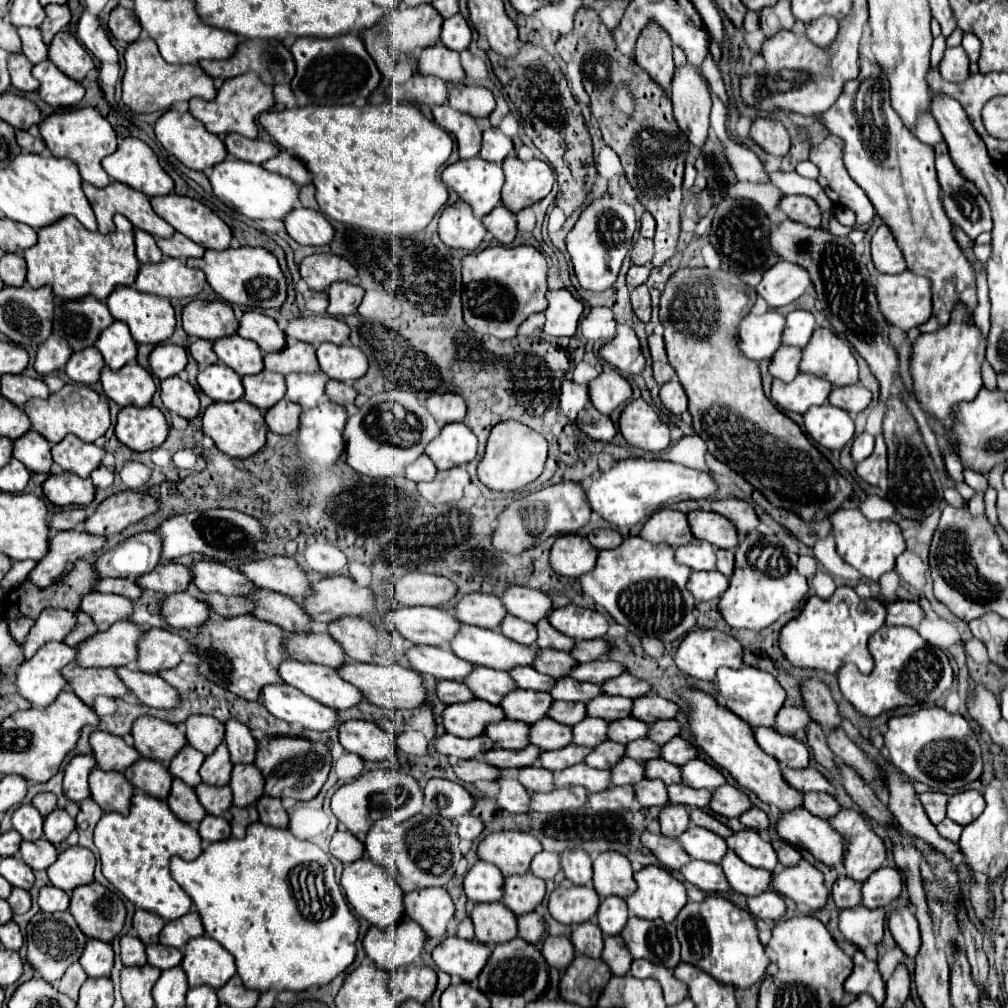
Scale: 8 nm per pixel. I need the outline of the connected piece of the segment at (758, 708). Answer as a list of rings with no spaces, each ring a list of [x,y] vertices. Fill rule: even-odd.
[[[722,667],[716,677],[716,687],[720,689],[720,697],[726,709],[744,719],[752,729],[756,727],[774,727],[776,713],[782,709],[786,693],[780,683],[766,671],[744,667],[744,669],[728,669]]]

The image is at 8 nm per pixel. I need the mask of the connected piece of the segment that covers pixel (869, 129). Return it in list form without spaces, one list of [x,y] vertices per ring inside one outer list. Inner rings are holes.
[[[862,55],[860,67],[862,69],[860,69],[858,77],[846,81],[844,91],[840,93],[838,101],[826,113],[822,113],[822,121],[832,135],[838,135],[840,139],[844,139],[846,169],[848,169],[850,177],[866,191],[878,217],[882,217],[884,223],[890,227],[900,251],[904,253],[908,271],[930,279],[930,283],[932,283],[932,317],[924,325],[920,325],[920,331],[934,333],[936,329],[940,329],[948,323],[950,313],[958,303],[964,303],[970,312],[976,309],[976,305],[978,305],[976,273],[974,273],[970,261],[964,257],[960,245],[956,243],[956,239],[952,235],[952,223],[942,207],[940,183],[936,179],[936,169],[934,169],[934,149],[930,145],[922,143],[918,137],[914,137],[914,133],[902,123],[902,119],[892,109],[890,83],[888,83],[884,71],[880,69],[880,65],[872,63],[866,55]]]

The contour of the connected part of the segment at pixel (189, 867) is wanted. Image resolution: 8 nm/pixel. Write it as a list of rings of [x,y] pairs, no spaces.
[[[252,823],[246,831],[246,837],[244,839],[224,839],[220,843],[212,843],[208,845],[202,855],[194,861],[184,861],[180,857],[172,857],[170,859],[170,873],[172,873],[172,879],[194,899],[194,905],[202,917],[202,923],[204,923],[204,929],[206,929],[206,935],[216,939],[222,947],[226,947],[226,951],[230,951],[236,959],[236,973],[240,975],[244,987],[248,989],[254,989],[254,991],[304,991],[312,985],[326,985],[330,983],[336,975],[340,975],[356,957],[356,939],[358,939],[358,929],[360,929],[360,923],[358,919],[352,915],[342,891],[340,891],[340,885],[336,883],[334,879],[334,867],[330,863],[330,857],[316,845],[308,843],[308,841],[300,841],[296,839],[288,829],[278,829],[278,827],[268,827],[264,823]]]

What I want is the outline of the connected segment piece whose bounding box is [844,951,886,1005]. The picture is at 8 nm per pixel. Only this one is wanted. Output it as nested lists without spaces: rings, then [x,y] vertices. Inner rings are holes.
[[[856,951],[852,959],[854,959],[854,971],[846,979],[844,989],[852,995],[868,993],[874,997],[876,1003],[882,1005],[886,999],[886,987],[884,987],[884,981],[880,977],[876,961],[870,961],[862,951]]]

